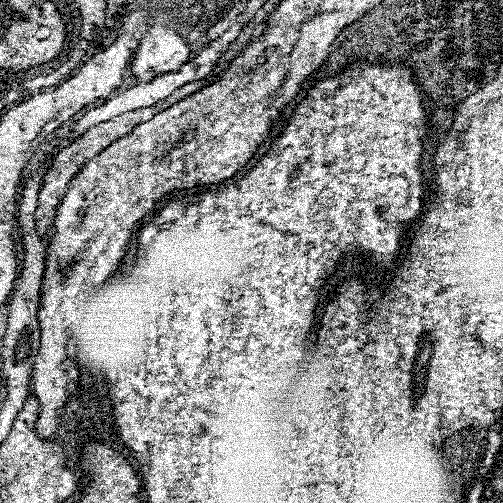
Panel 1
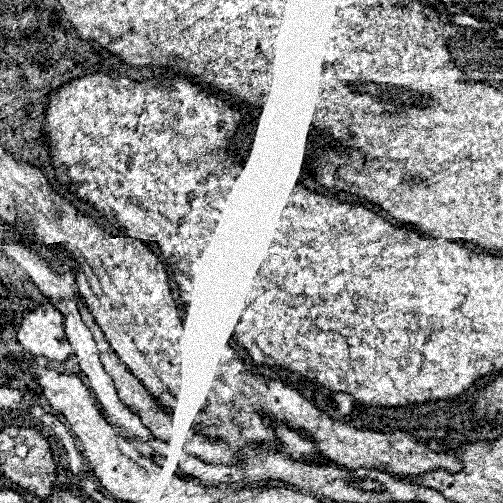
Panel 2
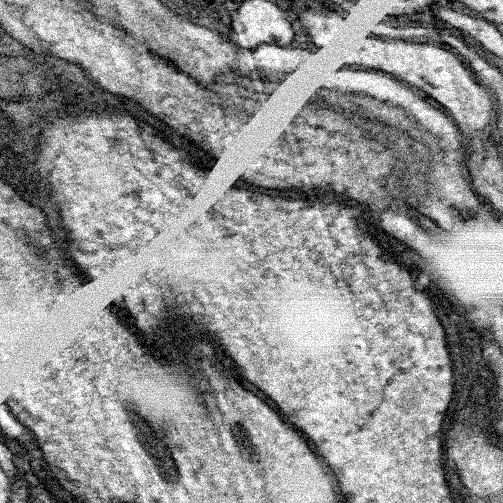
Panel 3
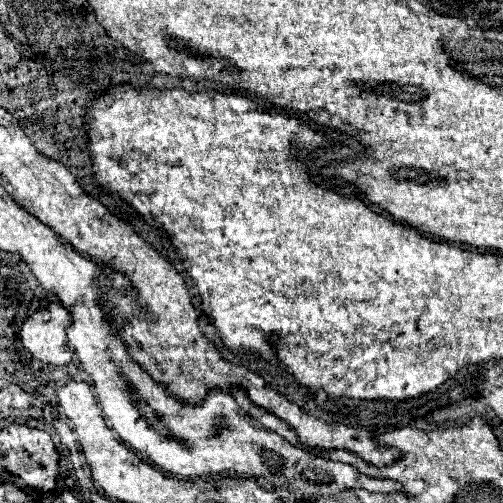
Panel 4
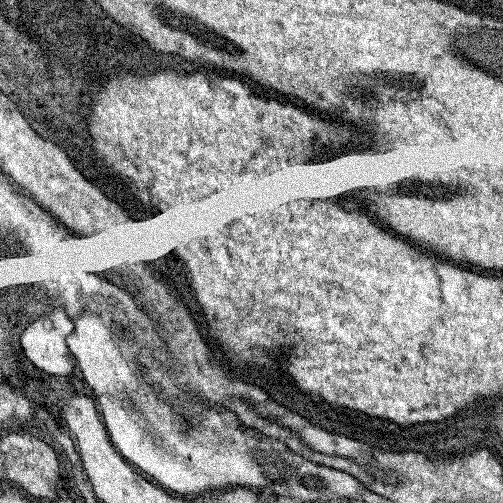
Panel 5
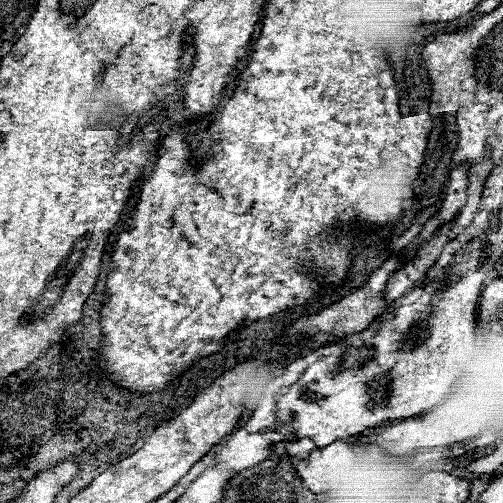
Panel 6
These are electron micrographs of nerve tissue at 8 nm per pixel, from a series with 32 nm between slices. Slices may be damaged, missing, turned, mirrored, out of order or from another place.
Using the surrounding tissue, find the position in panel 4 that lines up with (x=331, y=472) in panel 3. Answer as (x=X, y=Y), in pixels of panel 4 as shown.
(x=468, y=250)

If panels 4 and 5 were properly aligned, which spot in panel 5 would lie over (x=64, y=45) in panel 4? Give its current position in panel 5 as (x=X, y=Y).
(x=60, y=28)

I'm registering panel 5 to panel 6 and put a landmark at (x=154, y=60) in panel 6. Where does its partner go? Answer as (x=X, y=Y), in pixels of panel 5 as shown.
(x=431, y=135)

